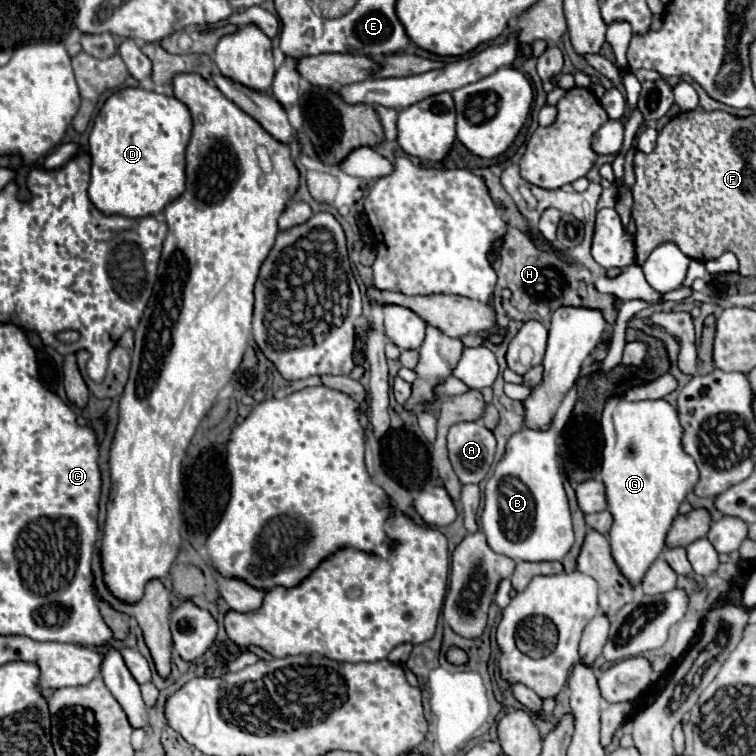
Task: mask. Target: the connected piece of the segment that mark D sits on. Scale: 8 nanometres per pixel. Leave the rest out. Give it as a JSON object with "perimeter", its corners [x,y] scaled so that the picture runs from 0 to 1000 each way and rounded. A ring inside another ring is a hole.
{"perimeter":[[[161,116],[148,124],[124,159],[118,179],[116,202],[122,209],[122,233],[116,259],[122,270],[140,286],[209,286],[217,272],[243,254],[246,243],[246,193],[251,185],[254,156],[249,143],[230,127],[206,124],[190,116]]]}

